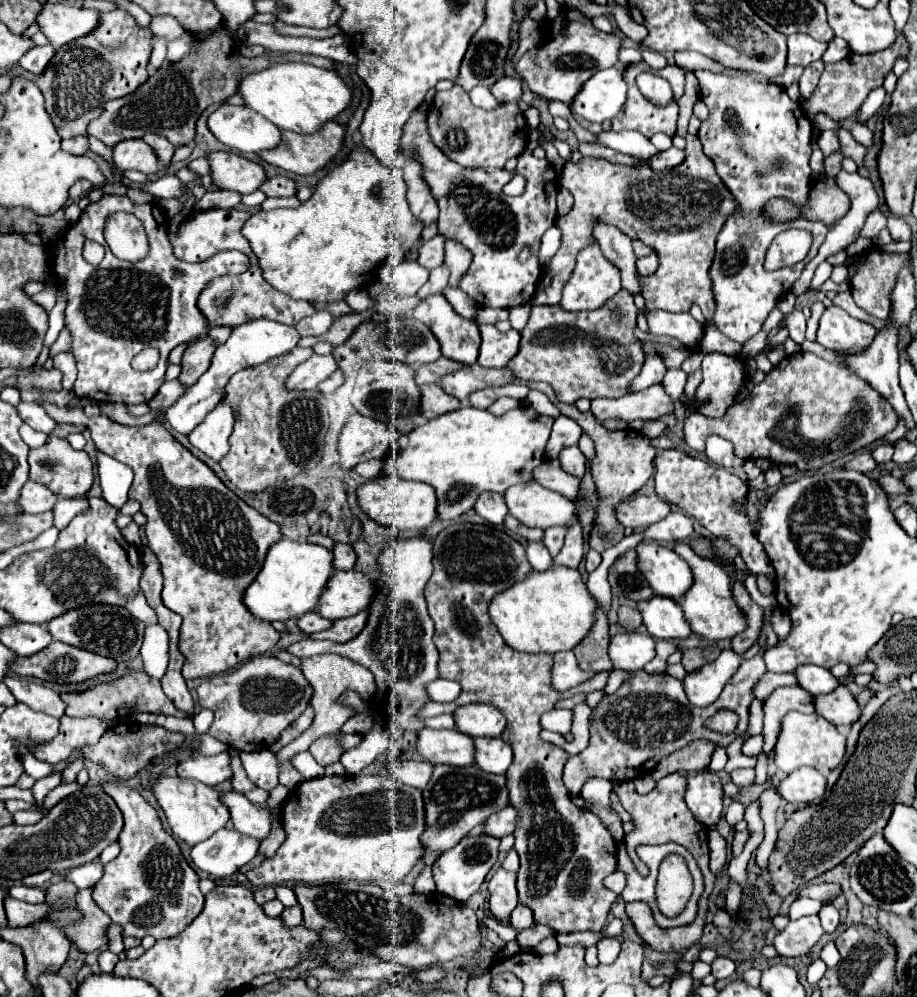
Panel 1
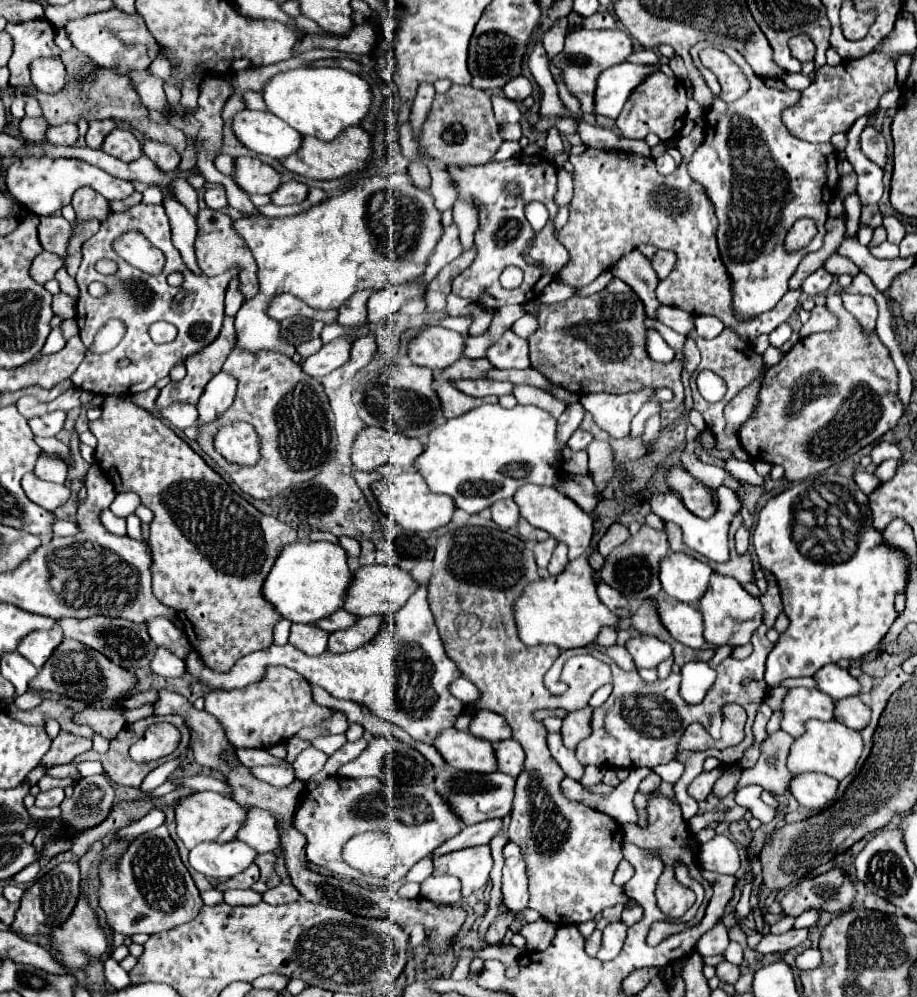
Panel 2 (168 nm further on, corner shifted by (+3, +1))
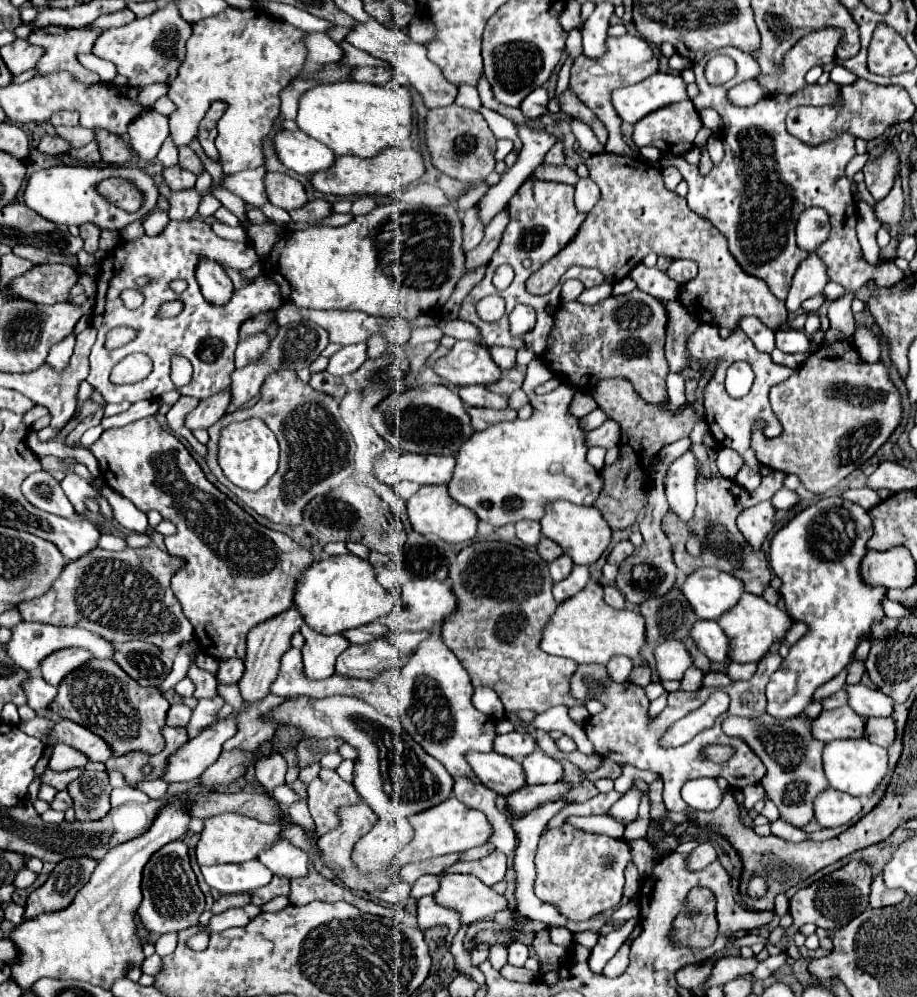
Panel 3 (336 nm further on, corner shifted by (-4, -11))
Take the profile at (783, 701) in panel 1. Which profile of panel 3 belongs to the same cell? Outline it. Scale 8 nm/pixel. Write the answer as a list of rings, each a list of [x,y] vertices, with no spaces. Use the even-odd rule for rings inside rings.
[[[844,705],[832,711],[822,711],[812,721],[812,737],[822,743],[836,739],[860,739],[864,737],[864,723],[864,717],[852,713],[852,709]]]

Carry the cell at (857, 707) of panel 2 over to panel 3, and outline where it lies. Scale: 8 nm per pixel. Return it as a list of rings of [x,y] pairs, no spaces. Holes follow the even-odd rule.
[[[872,717],[866,721],[864,727],[864,737],[880,747],[890,747],[896,735],[896,727],[894,727],[894,719],[890,717]]]

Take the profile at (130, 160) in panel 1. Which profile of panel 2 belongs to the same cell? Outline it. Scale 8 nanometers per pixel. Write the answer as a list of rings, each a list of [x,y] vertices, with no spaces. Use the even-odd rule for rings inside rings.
[[[113,129],[105,141],[103,141],[103,147],[101,147],[105,153],[121,159],[121,161],[135,161],[143,155],[143,149],[141,149],[141,143],[139,139],[129,131],[129,129]]]

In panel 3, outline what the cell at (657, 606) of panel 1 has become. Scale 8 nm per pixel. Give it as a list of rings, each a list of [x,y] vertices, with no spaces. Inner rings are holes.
[[[696,621],[690,629],[690,637],[710,661],[724,663],[728,659],[728,637],[724,637],[716,621]]]

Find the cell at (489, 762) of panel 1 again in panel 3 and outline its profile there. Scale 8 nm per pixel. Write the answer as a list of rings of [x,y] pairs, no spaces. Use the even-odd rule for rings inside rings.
[[[540,749],[524,757],[522,761],[526,785],[540,785],[540,783],[556,783],[562,777],[562,767],[552,757],[544,755]]]

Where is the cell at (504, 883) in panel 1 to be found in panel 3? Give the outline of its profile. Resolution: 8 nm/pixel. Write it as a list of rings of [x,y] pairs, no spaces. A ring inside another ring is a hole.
[[[520,941],[508,945],[508,963],[516,967],[524,967],[524,961],[528,959],[528,947],[524,947]]]

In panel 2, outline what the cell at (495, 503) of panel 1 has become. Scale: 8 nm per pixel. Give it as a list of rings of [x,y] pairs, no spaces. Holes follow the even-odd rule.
[[[513,499],[493,503],[491,515],[493,515],[493,521],[495,521],[501,529],[515,529],[515,527],[517,527],[517,521],[521,519],[519,509],[517,509],[517,503],[515,503]]]

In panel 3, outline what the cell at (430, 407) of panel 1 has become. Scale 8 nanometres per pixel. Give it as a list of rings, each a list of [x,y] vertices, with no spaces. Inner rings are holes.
[[[468,407],[466,413],[470,415],[470,423],[474,427],[474,431],[482,431],[492,423],[498,421],[512,421],[516,419],[516,411],[514,409],[480,409],[480,407]]]

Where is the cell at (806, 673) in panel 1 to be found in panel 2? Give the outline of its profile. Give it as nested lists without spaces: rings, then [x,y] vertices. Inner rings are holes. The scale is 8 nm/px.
[[[837,663],[833,665],[825,665],[823,669],[819,669],[815,673],[815,681],[819,685],[819,689],[827,695],[831,695],[833,699],[845,699],[845,697],[853,697],[861,693],[861,685],[855,677],[849,675],[847,669],[839,667]]]

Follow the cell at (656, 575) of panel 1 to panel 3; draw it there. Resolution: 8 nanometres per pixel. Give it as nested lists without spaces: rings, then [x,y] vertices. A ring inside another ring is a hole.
[[[706,567],[690,573],[680,585],[680,591],[692,605],[698,619],[718,619],[736,605],[744,587],[736,577]]]

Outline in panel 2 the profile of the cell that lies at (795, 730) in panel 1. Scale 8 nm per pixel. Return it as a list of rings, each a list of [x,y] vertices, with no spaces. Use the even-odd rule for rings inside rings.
[[[817,719],[807,721],[805,727],[807,727],[805,735],[795,739],[795,743],[791,745],[789,759],[787,759],[789,769],[793,773],[817,771],[817,773],[825,773],[825,775],[831,775],[841,781],[855,771],[857,761],[863,753],[863,739],[861,739],[859,731],[849,729],[849,727],[841,725],[839,721],[817,721]]]

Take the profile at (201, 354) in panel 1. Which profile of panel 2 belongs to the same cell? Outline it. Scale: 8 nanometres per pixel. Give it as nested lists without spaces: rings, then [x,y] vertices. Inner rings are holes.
[[[225,317],[223,321],[223,329],[219,333],[219,337],[205,347],[201,353],[191,355],[185,361],[187,367],[187,377],[179,383],[169,383],[165,389],[161,389],[161,395],[155,401],[155,407],[161,411],[165,407],[169,407],[171,403],[191,403],[197,405],[205,385],[211,381],[211,377],[221,371],[225,359],[229,357],[229,353],[235,349],[235,325],[233,325],[233,317]]]

